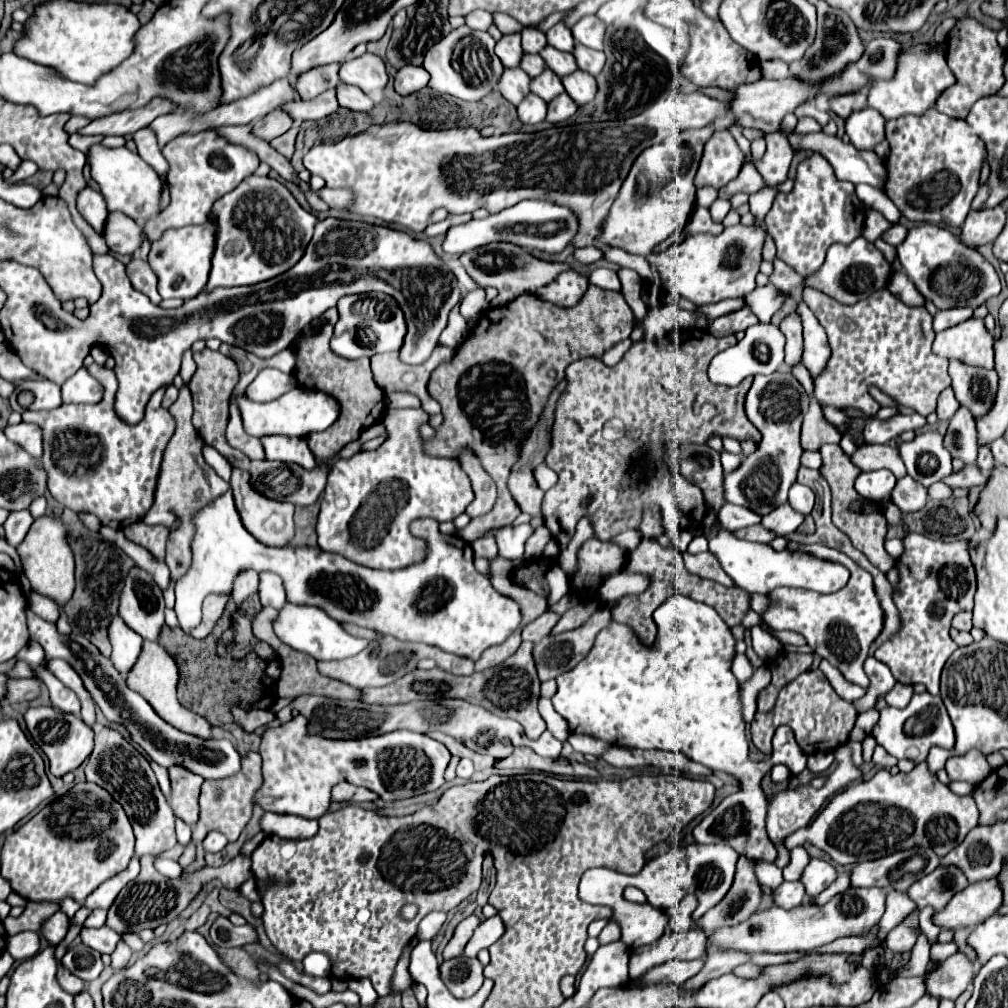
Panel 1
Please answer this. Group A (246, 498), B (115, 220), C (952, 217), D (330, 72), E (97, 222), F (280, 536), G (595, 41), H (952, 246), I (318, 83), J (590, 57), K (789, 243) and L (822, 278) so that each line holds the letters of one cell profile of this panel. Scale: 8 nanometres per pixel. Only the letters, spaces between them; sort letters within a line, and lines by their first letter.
A F
B
C
D I
E
G
H
J
K
L

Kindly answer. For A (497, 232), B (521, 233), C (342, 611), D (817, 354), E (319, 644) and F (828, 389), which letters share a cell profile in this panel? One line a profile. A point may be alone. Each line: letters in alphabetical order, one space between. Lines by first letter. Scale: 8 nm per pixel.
A B
C
D
E
F

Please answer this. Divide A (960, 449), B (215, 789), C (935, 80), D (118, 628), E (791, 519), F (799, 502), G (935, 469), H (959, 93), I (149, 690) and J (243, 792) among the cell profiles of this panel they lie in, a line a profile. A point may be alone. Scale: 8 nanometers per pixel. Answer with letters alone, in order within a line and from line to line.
A
B J
C
D
E
F
G
H
I

